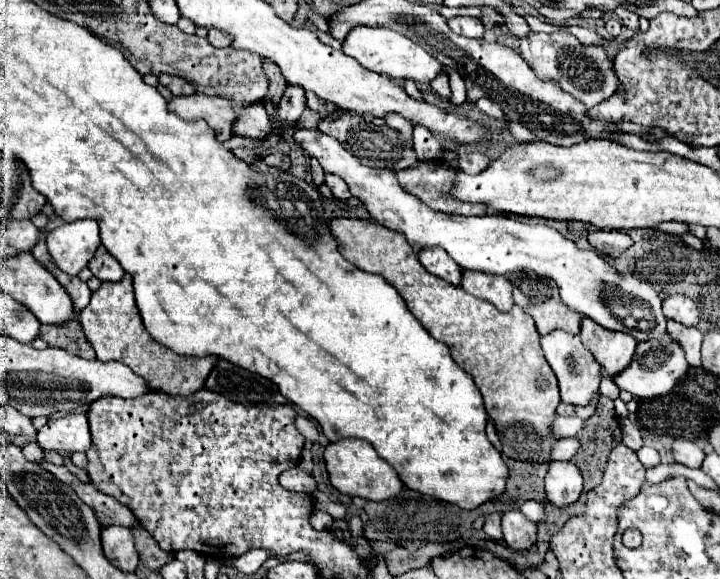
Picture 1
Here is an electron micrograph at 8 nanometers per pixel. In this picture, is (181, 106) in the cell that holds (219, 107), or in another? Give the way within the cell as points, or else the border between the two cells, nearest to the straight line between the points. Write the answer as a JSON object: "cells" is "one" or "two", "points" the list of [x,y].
{"cells":"one","points":[[200,106]]}

